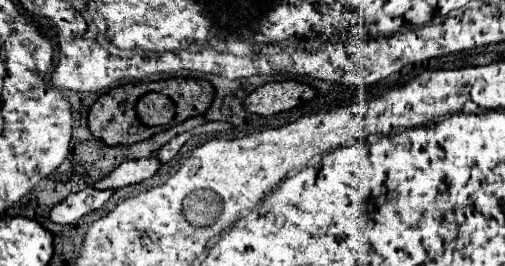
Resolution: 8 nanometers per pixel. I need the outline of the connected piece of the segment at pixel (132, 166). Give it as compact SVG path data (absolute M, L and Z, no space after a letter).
M140 158L140 160L126 160L122 162L112 174L96 184L96 188L122 188L130 184L138 184L146 178L152 178L162 162L158 158Z

